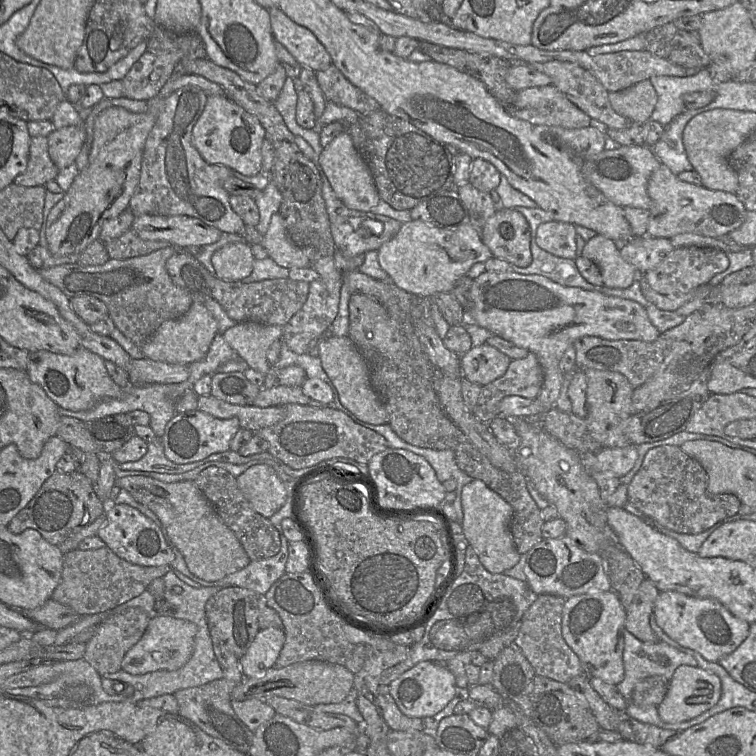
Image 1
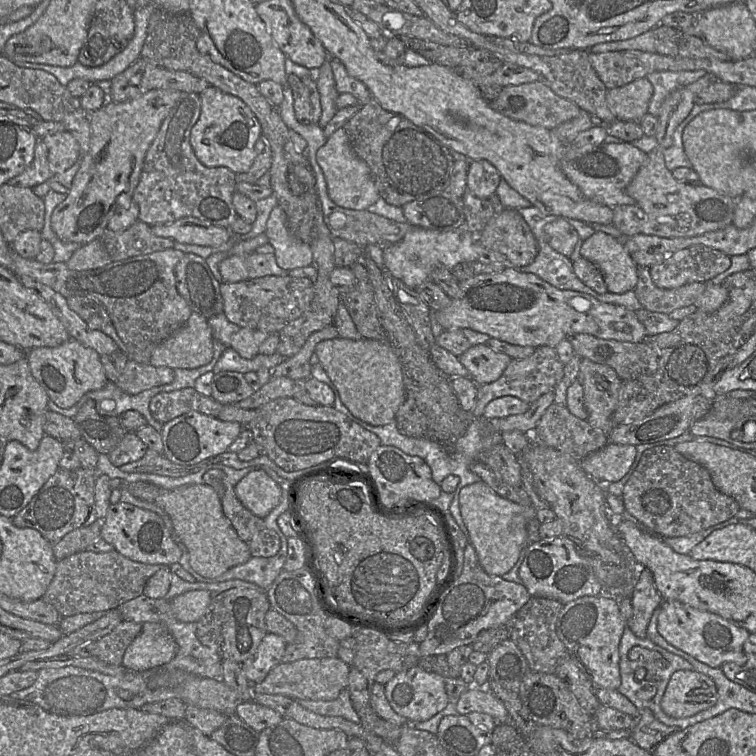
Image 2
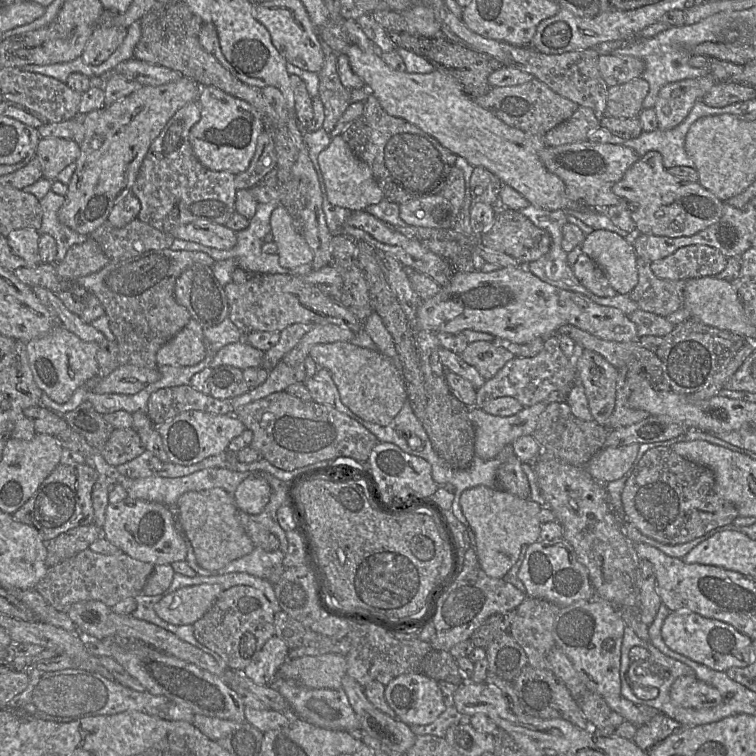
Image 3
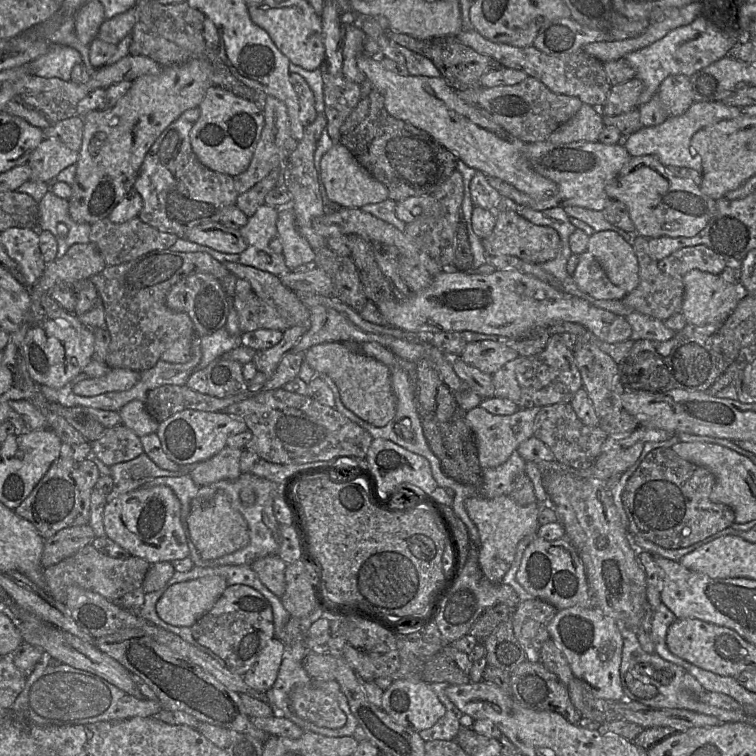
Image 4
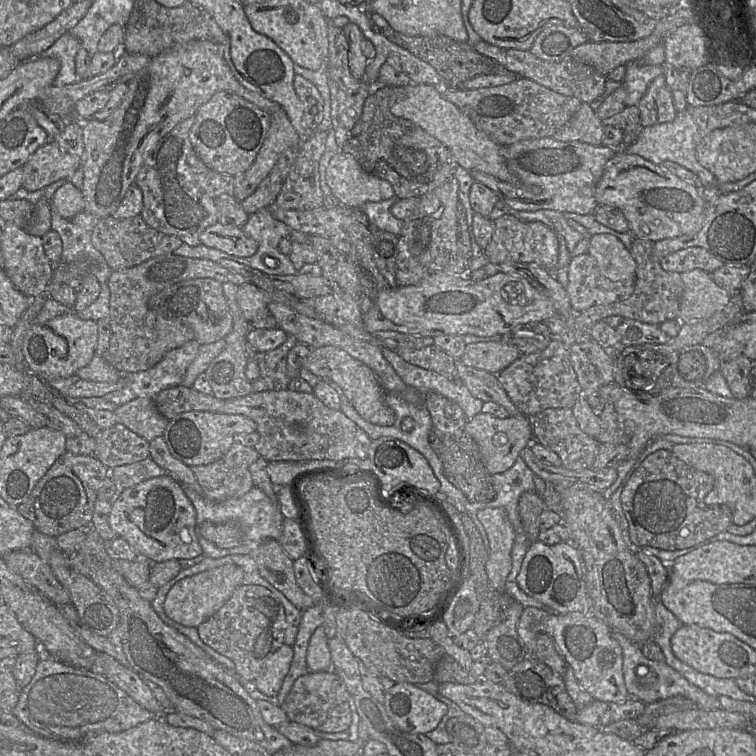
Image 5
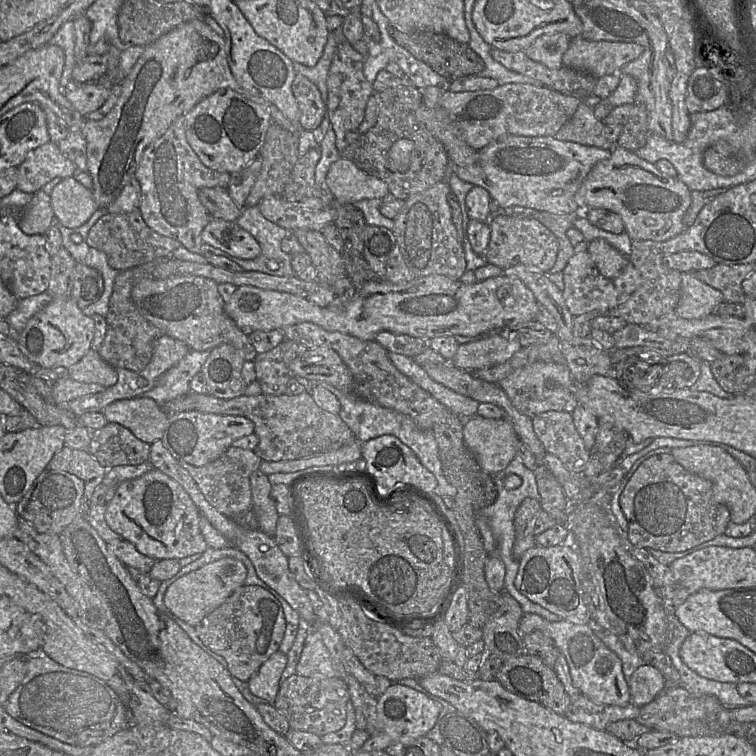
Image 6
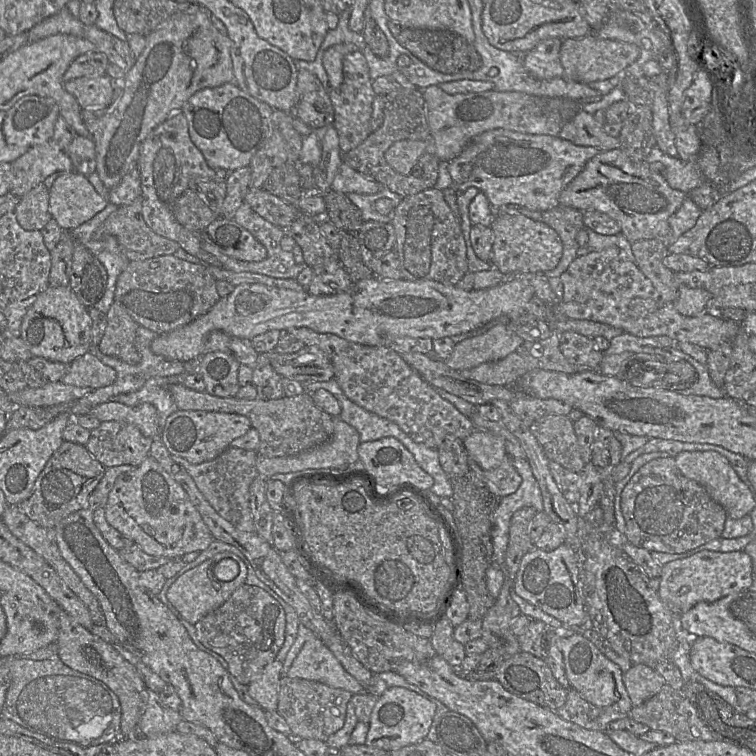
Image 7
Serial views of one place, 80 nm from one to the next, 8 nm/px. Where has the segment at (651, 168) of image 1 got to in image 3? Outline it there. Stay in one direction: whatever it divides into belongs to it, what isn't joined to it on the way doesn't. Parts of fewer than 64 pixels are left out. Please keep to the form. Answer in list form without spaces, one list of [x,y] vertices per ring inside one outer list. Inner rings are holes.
[[[582,141],[546,146],[540,152],[540,158],[545,167],[564,182],[566,195],[570,200],[591,209],[605,210],[624,200],[613,193],[612,187],[640,157],[633,149],[624,145]]]

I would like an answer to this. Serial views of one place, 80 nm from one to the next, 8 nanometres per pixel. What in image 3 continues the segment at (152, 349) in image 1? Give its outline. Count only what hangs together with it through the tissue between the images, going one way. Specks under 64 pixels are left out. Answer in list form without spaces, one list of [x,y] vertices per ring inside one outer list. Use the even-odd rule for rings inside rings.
[[[191,318],[188,324],[157,352],[157,366],[193,366],[206,356],[204,328]]]

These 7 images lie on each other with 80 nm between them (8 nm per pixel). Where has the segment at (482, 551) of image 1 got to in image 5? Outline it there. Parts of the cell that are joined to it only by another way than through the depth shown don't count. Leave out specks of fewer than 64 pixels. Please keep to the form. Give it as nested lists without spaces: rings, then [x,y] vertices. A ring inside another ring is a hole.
[[[483,508],[477,512],[488,538],[489,553],[485,564],[490,585],[504,591],[504,585],[512,568],[511,551],[515,531],[503,508]]]

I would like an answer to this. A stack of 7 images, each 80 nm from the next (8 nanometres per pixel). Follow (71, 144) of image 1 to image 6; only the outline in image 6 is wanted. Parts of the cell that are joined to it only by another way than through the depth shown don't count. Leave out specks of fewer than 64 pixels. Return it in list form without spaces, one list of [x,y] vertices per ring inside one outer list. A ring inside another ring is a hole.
[[[52,141],[31,150],[17,168],[17,189],[31,194],[54,178],[74,176],[81,171]]]

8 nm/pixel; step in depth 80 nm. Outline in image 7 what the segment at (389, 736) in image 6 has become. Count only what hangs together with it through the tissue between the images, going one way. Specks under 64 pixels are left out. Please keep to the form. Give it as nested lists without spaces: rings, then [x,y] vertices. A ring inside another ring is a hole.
[[[388,687],[378,698],[377,703],[372,710],[369,731],[365,744],[367,746],[380,748],[388,752],[398,750],[411,744],[416,744],[427,737],[432,725],[435,711],[435,703],[428,698],[403,687]]]

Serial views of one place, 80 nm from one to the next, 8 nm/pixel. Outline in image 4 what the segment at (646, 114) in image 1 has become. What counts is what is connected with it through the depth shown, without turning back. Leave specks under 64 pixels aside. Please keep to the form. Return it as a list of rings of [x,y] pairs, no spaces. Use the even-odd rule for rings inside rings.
[[[637,78],[611,86],[605,103],[599,107],[604,116],[616,116],[638,107],[643,83]]]

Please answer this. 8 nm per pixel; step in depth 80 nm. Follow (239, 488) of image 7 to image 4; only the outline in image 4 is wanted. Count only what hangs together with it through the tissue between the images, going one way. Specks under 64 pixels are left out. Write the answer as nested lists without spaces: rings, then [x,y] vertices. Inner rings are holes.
[[[226,446],[210,459],[192,467],[189,475],[198,486],[206,486],[221,480],[235,480],[242,473],[239,465],[242,451]]]

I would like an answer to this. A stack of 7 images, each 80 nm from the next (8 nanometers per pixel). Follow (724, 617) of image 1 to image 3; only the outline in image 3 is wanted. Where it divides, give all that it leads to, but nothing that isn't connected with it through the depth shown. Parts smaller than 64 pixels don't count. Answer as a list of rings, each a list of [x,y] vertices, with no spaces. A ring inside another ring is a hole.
[[[670,612],[662,624],[661,636],[671,650],[712,670],[726,672],[732,667],[746,667],[753,661],[752,640],[748,636],[730,624],[694,612]]]

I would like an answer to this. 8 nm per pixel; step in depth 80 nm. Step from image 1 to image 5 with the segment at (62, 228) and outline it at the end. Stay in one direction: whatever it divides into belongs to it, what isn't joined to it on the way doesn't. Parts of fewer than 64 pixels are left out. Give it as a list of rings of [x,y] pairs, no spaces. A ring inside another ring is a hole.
[[[206,39],[192,40],[152,57],[127,85],[128,89],[121,103],[108,118],[104,120],[89,118],[82,123],[84,152],[81,156],[83,185],[80,190],[85,201],[84,211],[99,218],[110,216],[115,211],[128,188],[135,182],[145,158],[157,142],[179,122],[194,116],[200,106],[216,92],[222,90],[234,92],[269,114],[282,108],[277,102],[244,87],[224,59],[223,44]]]

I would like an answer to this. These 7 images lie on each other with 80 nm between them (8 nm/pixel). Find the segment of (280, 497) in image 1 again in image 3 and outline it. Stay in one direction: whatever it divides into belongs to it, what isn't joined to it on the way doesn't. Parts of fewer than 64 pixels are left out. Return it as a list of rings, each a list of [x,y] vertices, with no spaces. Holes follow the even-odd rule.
[[[250,476],[237,486],[233,497],[239,510],[257,515],[269,502],[270,495],[271,487],[265,479]]]

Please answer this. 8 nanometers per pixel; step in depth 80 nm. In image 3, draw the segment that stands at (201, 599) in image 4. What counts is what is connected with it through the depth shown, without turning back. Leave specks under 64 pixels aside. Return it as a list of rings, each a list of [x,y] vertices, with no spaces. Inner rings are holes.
[[[219,584],[185,586],[164,596],[154,605],[154,611],[170,624],[193,625],[207,613],[222,591]]]

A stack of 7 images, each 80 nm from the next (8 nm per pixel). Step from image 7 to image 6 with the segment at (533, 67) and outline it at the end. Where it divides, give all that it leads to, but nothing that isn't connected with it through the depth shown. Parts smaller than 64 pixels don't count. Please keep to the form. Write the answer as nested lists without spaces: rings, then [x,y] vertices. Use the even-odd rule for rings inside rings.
[[[565,33],[543,34],[524,51],[526,55],[548,68],[559,69],[563,66],[562,57],[572,38]]]

